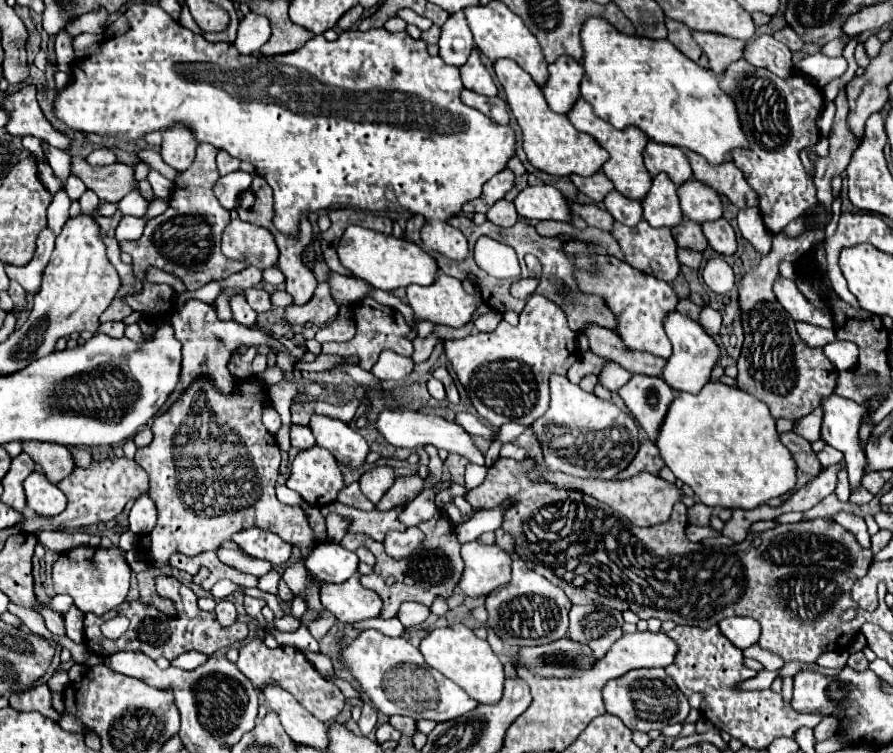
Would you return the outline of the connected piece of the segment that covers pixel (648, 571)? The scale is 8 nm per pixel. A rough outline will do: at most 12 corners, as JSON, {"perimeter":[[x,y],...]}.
{"perimeter":[[500,457],[466,491],[574,605],[702,629],[784,663],[848,651],[872,551],[834,521],[634,527]]}

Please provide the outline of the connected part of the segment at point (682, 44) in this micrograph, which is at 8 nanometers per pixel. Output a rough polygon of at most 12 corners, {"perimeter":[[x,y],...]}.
{"perimeter":[[666,19],[668,41],[688,59],[708,67],[708,59],[680,21]]}

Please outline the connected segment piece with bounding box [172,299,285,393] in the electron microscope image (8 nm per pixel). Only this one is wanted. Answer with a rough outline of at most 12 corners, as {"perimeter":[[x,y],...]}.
{"perimeter":[[188,299],[172,317],[182,343],[182,383],[210,373],[228,393],[226,363],[236,347],[277,339],[218,321],[216,309]]}

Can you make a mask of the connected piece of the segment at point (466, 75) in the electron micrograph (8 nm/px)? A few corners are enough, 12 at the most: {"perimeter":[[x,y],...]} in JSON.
{"perimeter":[[478,53],[460,67],[462,83],[480,95],[494,97],[498,87]]}

